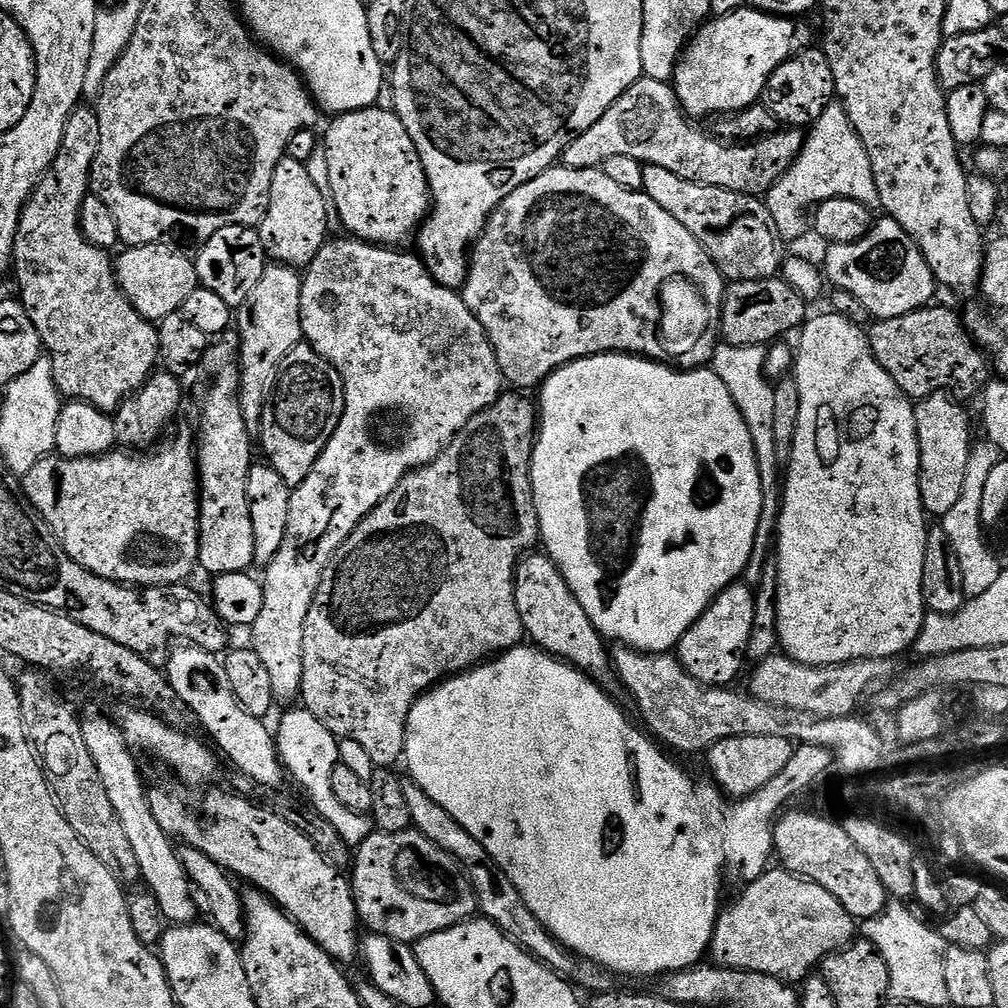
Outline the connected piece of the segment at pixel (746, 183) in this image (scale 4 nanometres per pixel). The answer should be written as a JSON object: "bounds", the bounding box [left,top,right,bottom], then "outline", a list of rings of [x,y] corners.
{"bounds":[562,76,805,198],"outline":[[[644,76],[634,82],[590,130],[572,137],[564,148],[562,164],[566,168],[600,168],[610,158],[625,156],[662,166],[662,170],[670,170],[670,174],[678,174],[678,178],[686,178],[686,182],[764,198],[778,178],[790,170],[804,145],[805,133],[791,126],[771,132],[761,140],[725,142],[712,134],[703,136],[691,123],[695,124],[686,118],[673,85],[667,80],[655,81]]]}

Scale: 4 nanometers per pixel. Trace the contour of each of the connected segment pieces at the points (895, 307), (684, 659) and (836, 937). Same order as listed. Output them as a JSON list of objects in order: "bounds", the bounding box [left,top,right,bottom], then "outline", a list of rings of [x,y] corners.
[{"bounds":[822,219,938,320],"outline":[[[877,219],[862,239],[849,244],[828,244],[826,250],[822,271],[827,283],[833,289],[854,294],[869,317],[889,320],[933,303],[932,295],[938,291],[936,275],[919,246],[898,222]]]},{"bounds":[674,582,755,688],"outline":[[[744,582],[731,584],[714,598],[714,602],[686,630],[686,634],[676,645],[674,652],[681,666],[700,684],[707,688],[723,688],[735,685],[740,671],[746,665],[750,634],[754,630],[755,591],[747,588]]]},{"bounds":[710,867,857,986],"outline":[[[773,867],[745,888],[748,889],[733,902],[732,909],[729,912],[728,909],[721,911],[716,918],[710,949],[710,960],[715,967],[739,968],[741,972],[761,972],[796,986],[807,980],[813,969],[831,952],[838,952],[857,939],[857,921],[844,909],[842,902],[838,902],[838,898],[830,894],[830,890],[822,890],[822,886],[814,882],[803,880],[793,872],[785,872],[783,867]]]}]

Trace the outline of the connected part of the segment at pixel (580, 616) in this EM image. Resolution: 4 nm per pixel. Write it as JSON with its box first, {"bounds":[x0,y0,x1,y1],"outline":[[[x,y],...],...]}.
{"bounds":[516,550,621,694],"outline":[[[533,550],[527,553],[516,568],[516,605],[527,639],[535,647],[549,652],[565,664],[574,665],[580,672],[585,672],[605,692],[616,694],[616,691],[621,691],[620,679],[612,667],[609,645],[594,622],[586,618],[582,602],[574,598],[574,590],[566,586],[566,578],[562,578],[556,563],[543,551]]]}

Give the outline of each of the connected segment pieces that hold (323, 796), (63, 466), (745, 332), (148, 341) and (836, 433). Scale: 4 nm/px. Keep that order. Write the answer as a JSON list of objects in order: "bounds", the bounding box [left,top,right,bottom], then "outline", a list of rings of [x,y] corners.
[{"bounds":[274,706,374,849],"outline":[[[297,706],[293,712],[288,712],[281,718],[280,729],[277,727],[274,735],[276,749],[280,752],[280,763],[284,765],[287,775],[291,779],[293,776],[304,787],[304,792],[308,795],[306,800],[310,807],[319,816],[326,818],[326,822],[330,822],[330,826],[334,826],[334,830],[338,830],[338,834],[349,849],[359,848],[361,842],[374,830],[374,825],[368,816],[354,814],[354,810],[346,810],[346,806],[342,806],[342,802],[338,802],[334,790],[330,786],[332,772],[338,763],[337,753],[335,751],[312,752],[312,736],[327,737],[328,728],[322,726],[322,722],[318,722],[318,718],[314,718],[314,714],[310,714],[307,708]]]},{"bounds":[22,444,200,588],"outline":[[[180,444],[177,448],[164,448],[157,460],[140,461],[136,454],[129,454],[124,450],[104,452],[100,456],[83,456],[82,458],[68,459],[67,456],[53,454],[46,457],[34,470],[30,470],[22,478],[22,492],[27,503],[36,509],[36,513],[50,526],[50,530],[58,538],[58,542],[86,570],[98,574],[116,584],[153,588],[159,584],[183,584],[192,571],[197,571],[200,563],[200,481],[198,479],[198,456],[192,453],[188,444]]]},{"bounds":[720,278,809,345],"outline":[[[783,278],[771,280],[738,280],[729,283],[724,290],[724,301],[720,307],[720,334],[723,343],[771,345],[787,332],[795,333],[809,315],[809,305],[804,297]]]},{"bounds":[12,107,160,414],"outline":[[[95,107],[75,108],[70,118],[66,118],[66,130],[54,162],[44,171],[44,177],[38,181],[32,196],[24,204],[12,247],[12,263],[16,284],[20,287],[18,299],[26,314],[30,314],[40,335],[41,345],[52,358],[54,382],[61,397],[81,400],[112,414],[147,382],[160,359],[160,347],[157,325],[142,318],[142,314],[134,310],[118,286],[113,257],[105,249],[88,241],[80,228],[80,208],[90,194],[92,163],[98,154],[99,141],[100,127]]]},{"bounds":[774,314,930,668],"outline":[[[835,314],[827,315],[828,316],[816,317],[813,315],[811,319],[799,329],[798,337],[800,336],[800,345],[795,345],[794,348],[794,379],[798,386],[798,394],[802,398],[802,406],[798,410],[798,434],[794,434],[792,459],[789,460],[786,465],[786,475],[782,480],[780,520],[776,524],[776,538],[774,541],[776,609],[778,610],[776,632],[780,635],[779,647],[782,649],[783,655],[788,656],[791,660],[796,660],[800,664],[814,666],[815,668],[825,668],[826,666],[834,666],[835,664],[848,664],[852,660],[890,660],[900,658],[900,655],[902,655],[907,648],[909,651],[909,649],[915,645],[926,615],[924,595],[922,594],[922,562],[926,562],[926,538],[928,537],[928,529],[930,527],[930,520],[924,511],[924,503],[922,502],[922,494],[920,493],[920,447],[918,446],[918,434],[916,433],[916,409],[913,401],[909,400],[902,390],[898,390],[894,378],[890,378],[890,374],[886,374],[886,370],[882,370],[882,366],[878,366],[878,362],[874,358],[874,354],[868,345],[867,331],[865,331],[863,327],[855,324],[853,320],[846,319],[845,316],[837,316]]]}]

